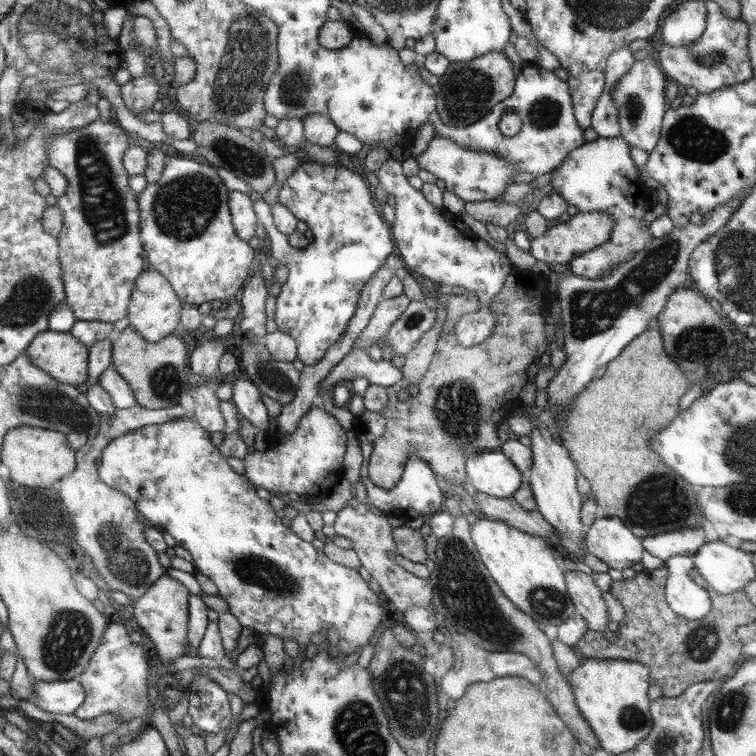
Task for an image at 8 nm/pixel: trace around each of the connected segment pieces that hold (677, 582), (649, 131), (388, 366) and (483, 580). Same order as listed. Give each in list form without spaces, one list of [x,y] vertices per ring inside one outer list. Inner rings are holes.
[[[672,556],[665,567],[668,568],[668,604],[676,614],[688,620],[704,618],[714,608],[713,595],[709,589],[696,584],[688,573],[692,570],[693,556]]]
[[[651,52],[643,60],[636,60],[632,68],[622,75],[621,80],[615,85],[611,93],[612,101],[618,109],[621,136],[628,140],[628,143],[632,146],[650,153],[654,150],[656,144],[659,144],[663,116],[668,109],[665,96],[666,74]]]
[[[354,348],[342,359],[328,376],[320,383],[320,392],[330,392],[338,382],[347,379],[367,378],[369,384],[392,386],[403,379],[401,369],[396,368],[392,361],[374,360],[368,355],[366,348]]]
[[[461,514],[453,515],[454,529],[446,536],[438,539],[436,553],[436,568],[431,572],[431,581],[434,594],[432,595],[432,609],[446,618],[450,626],[454,626],[460,632],[474,634],[474,642],[490,652],[520,653],[528,656],[542,673],[543,691],[546,693],[555,712],[567,723],[568,728],[578,738],[587,752],[594,753],[594,749],[600,746],[600,740],[596,738],[596,732],[590,728],[587,720],[580,714],[576,707],[575,693],[572,692],[571,683],[567,677],[560,674],[558,661],[552,656],[552,646],[546,638],[546,634],[536,626],[534,618],[522,612],[500,590],[492,578],[489,570],[483,564],[479,549],[472,540],[471,525]],[[506,630],[506,632],[500,632]],[[482,638],[486,642],[482,642]]]

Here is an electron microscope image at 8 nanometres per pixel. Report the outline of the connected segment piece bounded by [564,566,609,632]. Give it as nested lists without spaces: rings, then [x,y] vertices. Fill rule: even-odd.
[[[567,567],[564,572],[567,577],[568,592],[571,594],[575,612],[586,619],[588,628],[592,632],[603,632],[609,623],[608,610],[602,600],[600,588],[588,574],[580,572],[577,568]]]

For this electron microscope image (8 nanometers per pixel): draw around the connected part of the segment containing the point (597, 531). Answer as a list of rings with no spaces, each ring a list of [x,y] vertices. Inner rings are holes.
[[[601,514],[589,526],[586,536],[587,553],[598,557],[608,567],[622,571],[624,569],[639,568],[644,552],[643,539],[634,535],[618,517],[606,517]]]

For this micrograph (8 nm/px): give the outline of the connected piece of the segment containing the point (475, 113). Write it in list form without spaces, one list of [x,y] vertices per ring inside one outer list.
[[[490,51],[470,62],[450,63],[436,86],[436,111],[439,112],[440,119],[452,127],[474,124],[477,120],[483,119],[491,111],[492,106],[514,94],[517,80],[512,62],[504,51]]]

